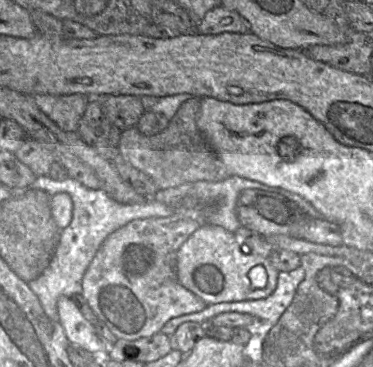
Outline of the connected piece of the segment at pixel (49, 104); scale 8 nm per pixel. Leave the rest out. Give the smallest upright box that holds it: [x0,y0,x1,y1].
[32,94,91,132]

